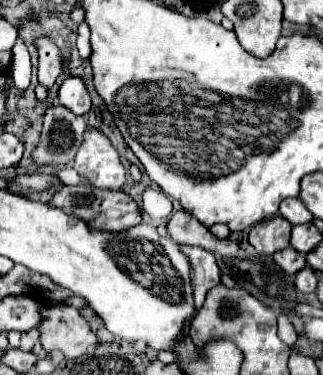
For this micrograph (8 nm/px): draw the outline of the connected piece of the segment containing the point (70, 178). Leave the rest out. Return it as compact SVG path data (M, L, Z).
M72 163L56 174L64 185L77 185L77 172L72 170Z

